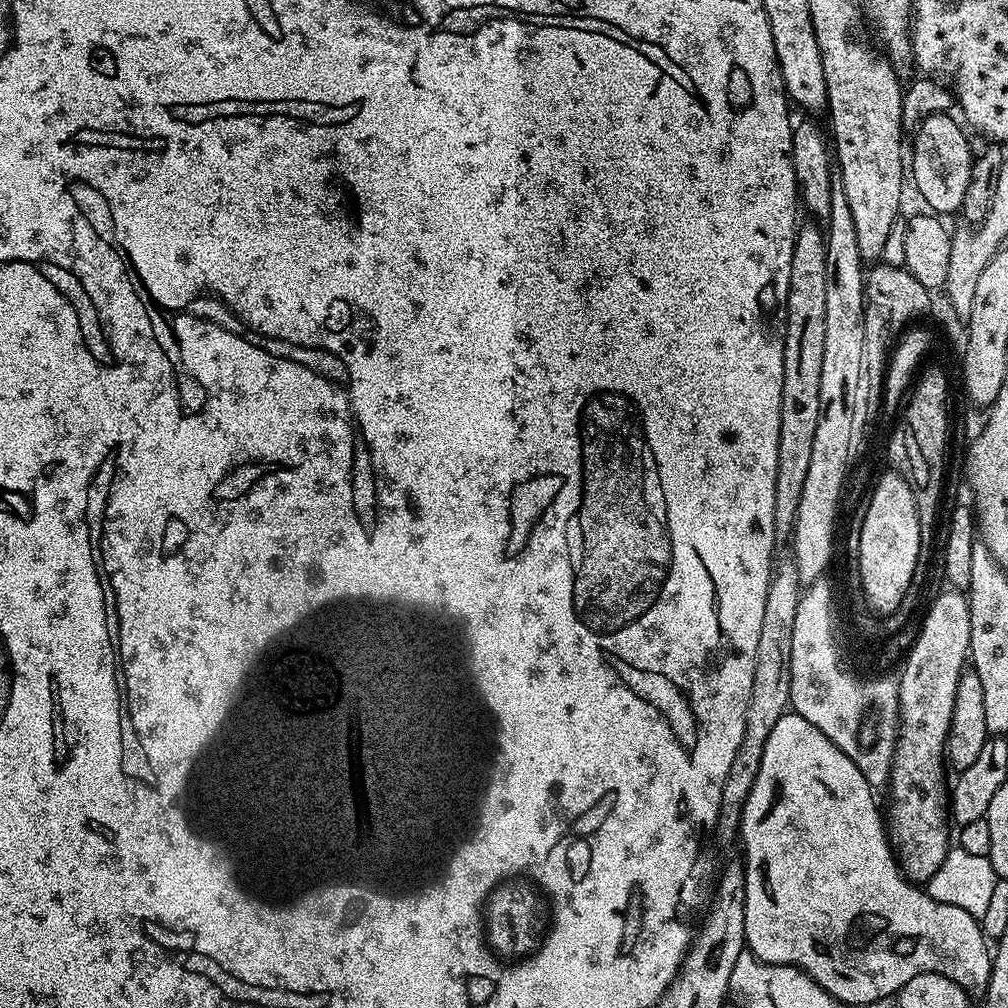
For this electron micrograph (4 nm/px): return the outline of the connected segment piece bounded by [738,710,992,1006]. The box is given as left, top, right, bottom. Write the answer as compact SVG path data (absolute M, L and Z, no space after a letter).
M787 711L782 718L778 718L774 730L770 730L770 738L766 738L766 746L762 750L762 766L758 770L758 778L754 778L754 786L750 794L744 799L744 809L740 819L738 833L739 843L744 843L744 885L746 886L746 934L744 943L747 951L754 953L758 959L767 964L775 964L788 968L800 968L803 975L809 976L815 984L822 986L835 1000L841 1000L845 1006L860 1004L866 1006L870 1002L878 1002L895 997L914 978L918 972L937 972L962 986L969 994L983 994L988 989L990 970L992 969L992 952L989 941L980 927L979 919L959 906L949 906L947 902L934 902L930 894L923 887L909 882L902 875L898 857L890 843L889 833L886 831L886 820L882 815L882 808L876 805L877 793L862 778L862 770L818 730L811 722L806 722L797 712Z

